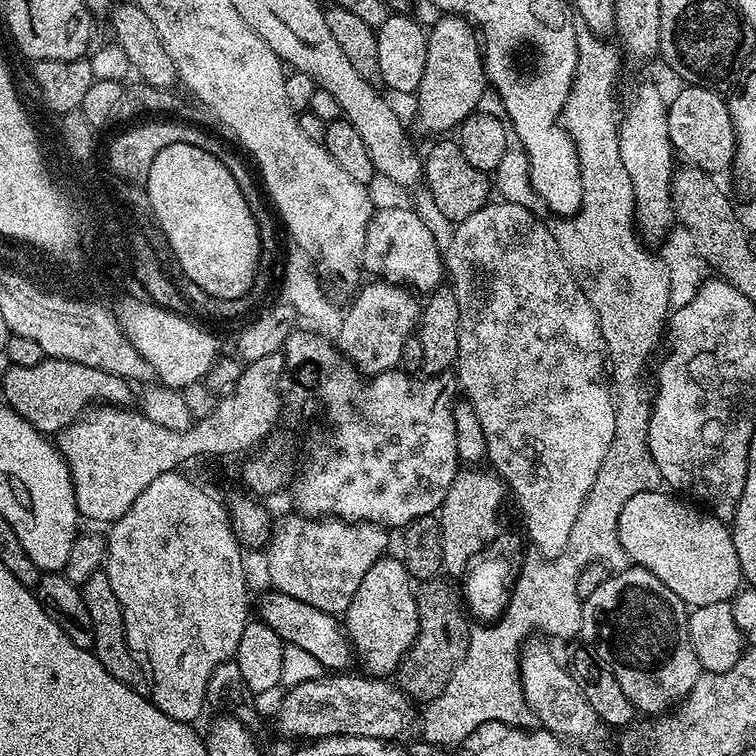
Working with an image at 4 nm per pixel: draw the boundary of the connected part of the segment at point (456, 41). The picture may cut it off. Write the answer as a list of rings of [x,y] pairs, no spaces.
[[[444,14],[433,28],[427,29],[426,70],[422,70],[422,82],[417,86],[416,116],[428,132],[448,134],[459,129],[462,121],[477,111],[486,90],[484,53],[477,29],[462,16]]]

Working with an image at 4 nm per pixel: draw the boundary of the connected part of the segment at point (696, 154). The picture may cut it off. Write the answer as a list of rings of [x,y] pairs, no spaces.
[[[685,85],[669,101],[667,126],[673,149],[687,159],[689,165],[709,174],[727,171],[736,154],[736,135],[725,97],[707,85]]]

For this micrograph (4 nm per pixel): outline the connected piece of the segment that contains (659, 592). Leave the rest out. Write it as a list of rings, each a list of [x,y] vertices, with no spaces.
[[[629,566],[625,572],[604,580],[592,593],[585,595],[580,610],[579,639],[592,644],[601,665],[613,672],[618,678],[618,686],[626,693],[626,698],[636,708],[637,713],[656,712],[664,714],[669,711],[672,699],[675,701],[681,694],[687,694],[698,682],[702,669],[694,654],[694,646],[688,633],[688,617],[690,608],[685,602],[659,581],[650,570],[637,566]]]

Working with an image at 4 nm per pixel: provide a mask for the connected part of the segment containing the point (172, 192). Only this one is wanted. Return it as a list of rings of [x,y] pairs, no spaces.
[[[171,144],[166,146],[166,150],[161,150],[158,158],[154,158],[154,163],[150,166],[150,174],[146,181],[146,201],[152,208],[152,219],[154,224],[163,232],[163,239],[167,243],[170,252],[176,255],[176,260],[180,263],[180,268],[184,271],[184,276],[189,280],[189,285],[195,286],[214,299],[236,299],[242,298],[251,288],[255,280],[255,274],[260,268],[259,258],[261,256],[258,226],[255,224],[254,214],[250,214],[250,206],[246,198],[242,198],[242,190],[238,190],[238,182],[234,182],[234,174],[222,166],[222,162],[216,157],[215,151],[207,152],[200,144]]]

